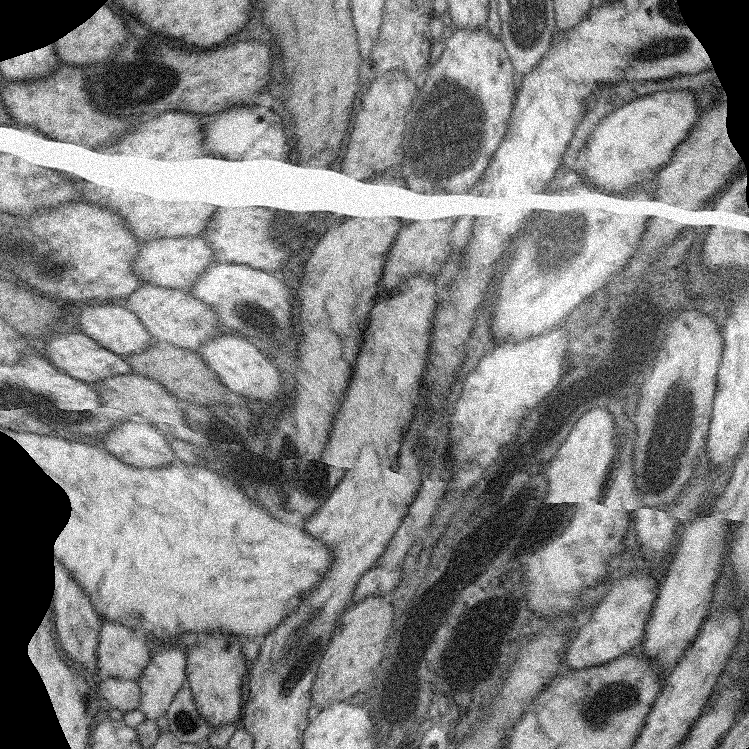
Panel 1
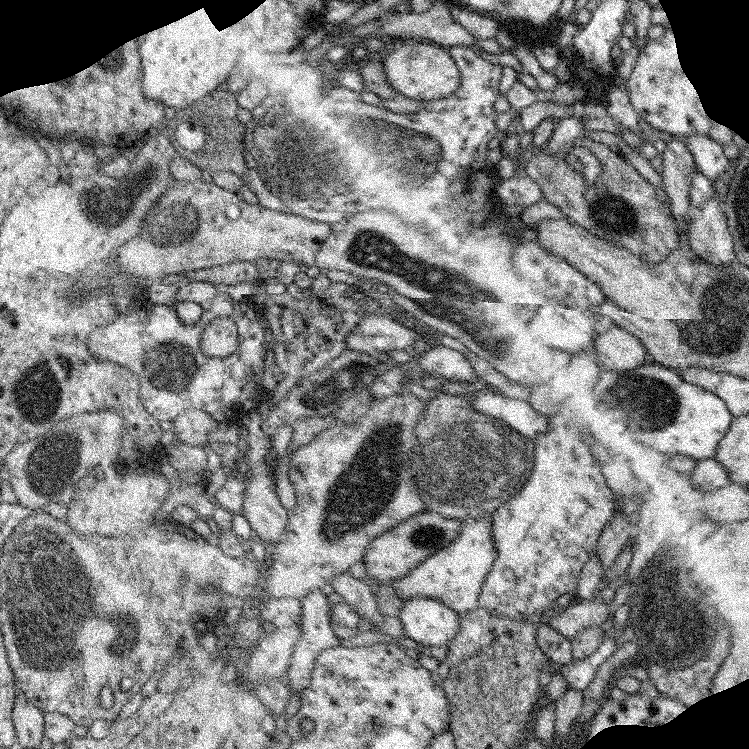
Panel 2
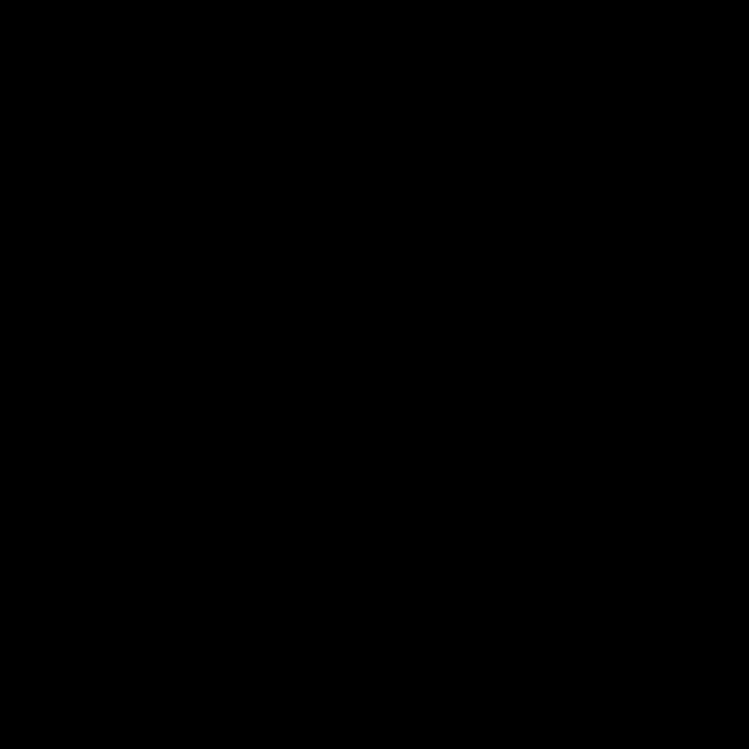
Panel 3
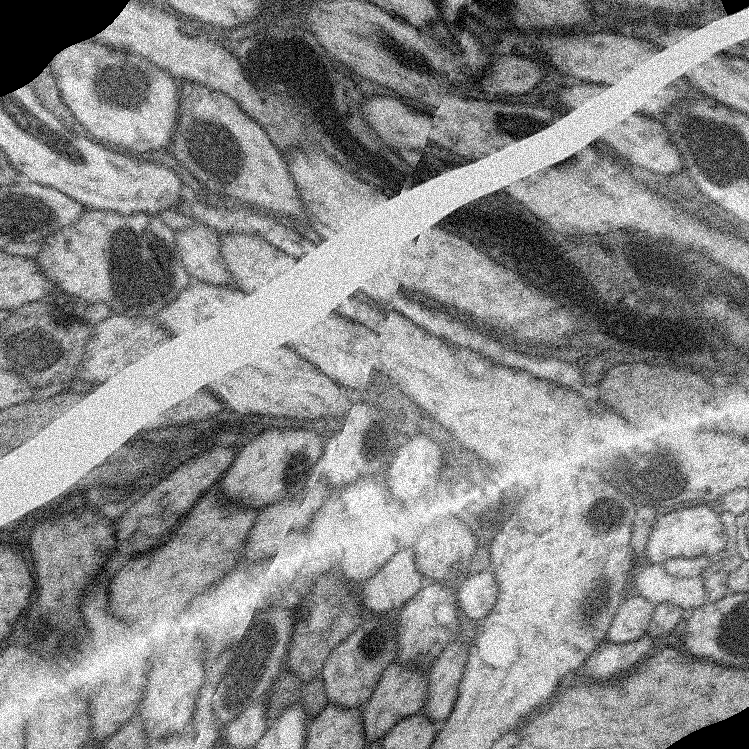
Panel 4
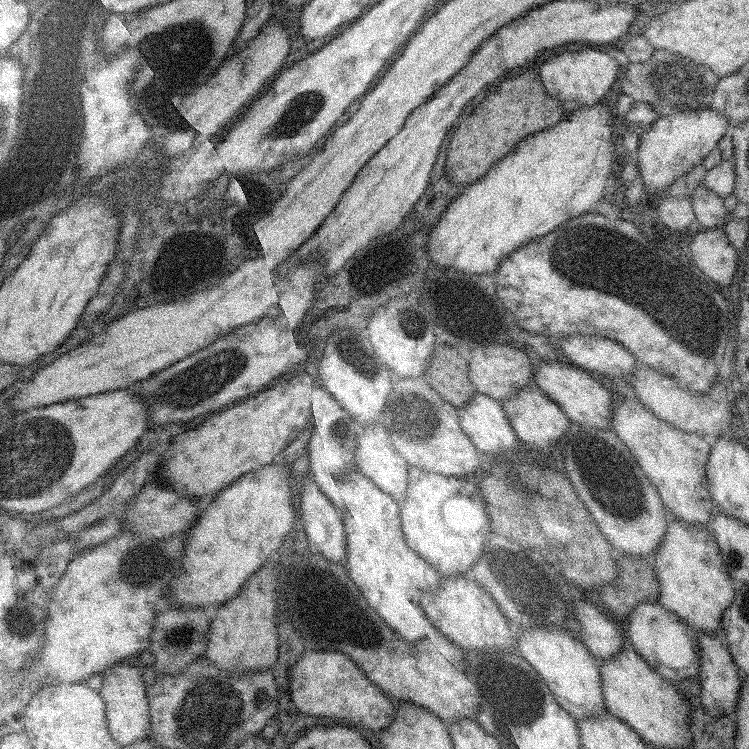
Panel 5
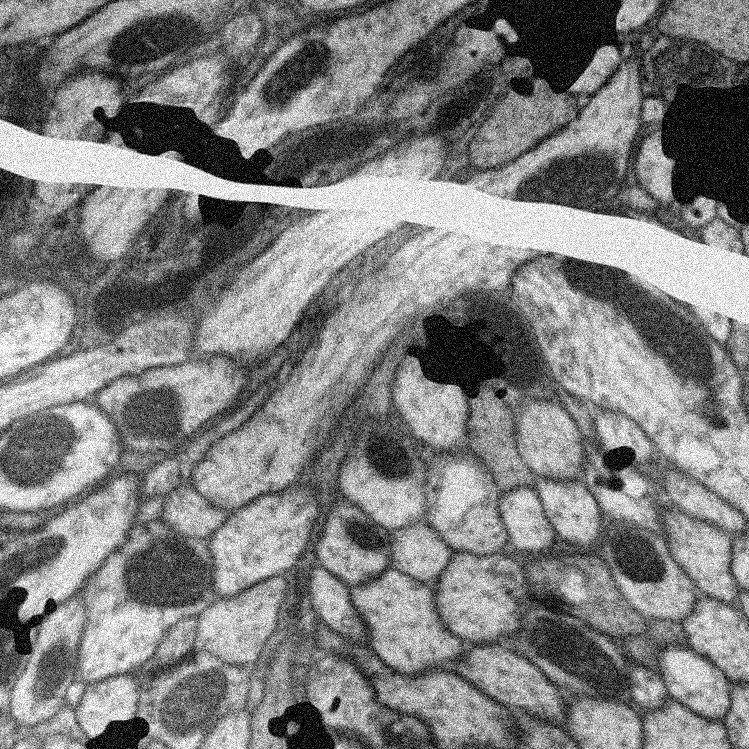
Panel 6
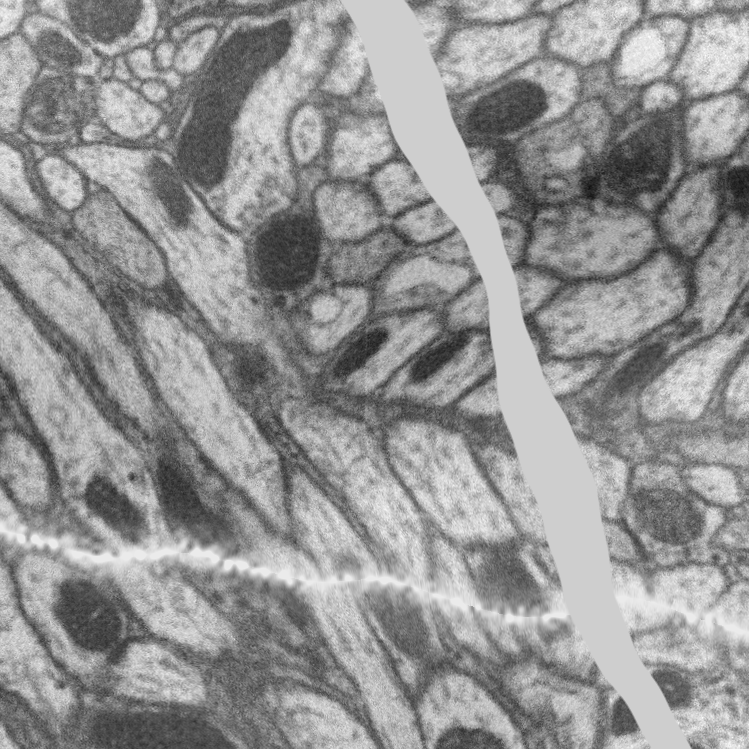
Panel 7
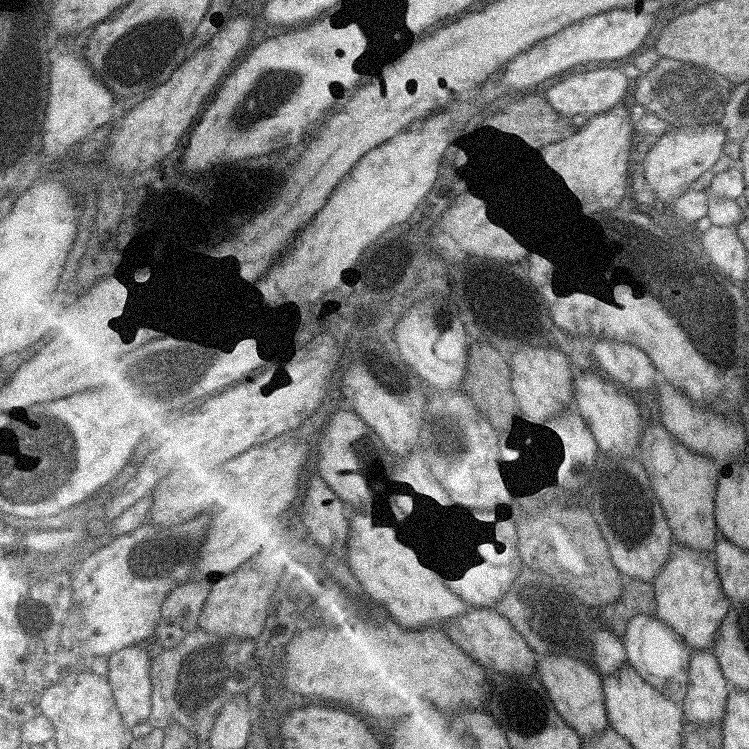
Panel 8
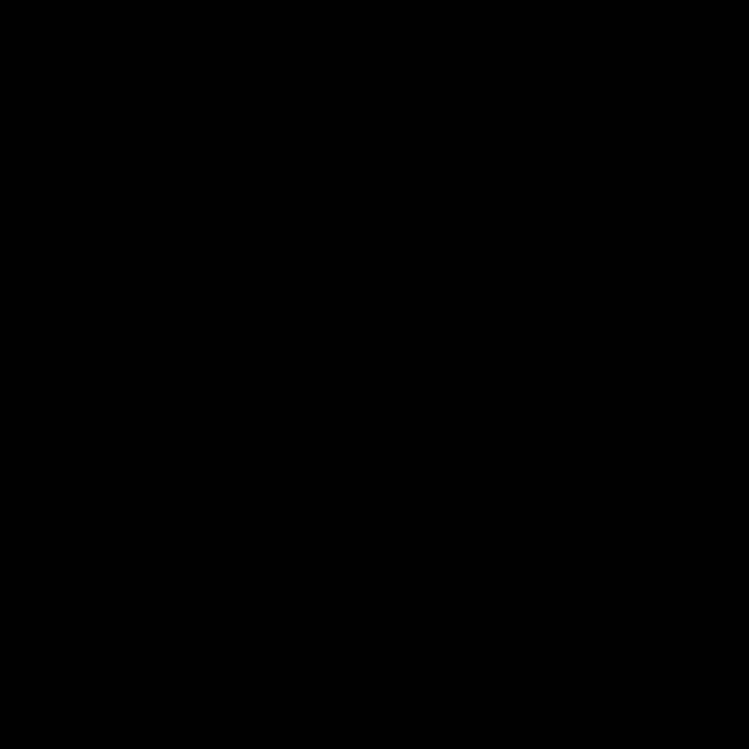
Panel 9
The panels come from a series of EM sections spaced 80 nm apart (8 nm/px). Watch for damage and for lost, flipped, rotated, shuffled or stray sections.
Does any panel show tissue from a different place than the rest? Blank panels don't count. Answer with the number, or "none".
2

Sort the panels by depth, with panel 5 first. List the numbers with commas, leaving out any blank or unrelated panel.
5, 8, 7, 6, 4, 1

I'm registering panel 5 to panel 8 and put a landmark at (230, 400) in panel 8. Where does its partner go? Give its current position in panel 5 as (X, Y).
(238, 415)

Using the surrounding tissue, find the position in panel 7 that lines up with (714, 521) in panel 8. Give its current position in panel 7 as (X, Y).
(507, 25)

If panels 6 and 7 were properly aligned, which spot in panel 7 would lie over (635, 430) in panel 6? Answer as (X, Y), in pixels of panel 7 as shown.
(304, 115)

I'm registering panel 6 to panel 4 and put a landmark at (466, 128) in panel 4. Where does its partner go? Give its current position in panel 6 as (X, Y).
(252, 130)

